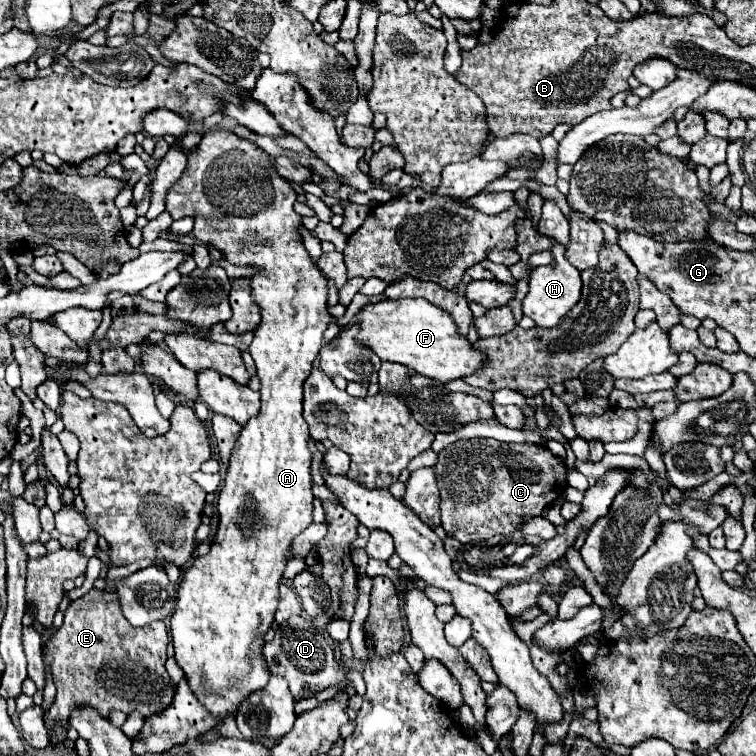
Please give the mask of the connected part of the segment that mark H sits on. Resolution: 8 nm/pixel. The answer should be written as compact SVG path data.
M553 240L553 248L549 250L555 256L555 264L539 266L531 272L529 292L523 298L523 314L529 316L539 328L553 328L581 298L581 272L565 260L565 246Z

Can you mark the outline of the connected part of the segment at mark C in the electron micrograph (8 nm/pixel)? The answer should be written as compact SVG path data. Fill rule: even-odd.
M477 438L477 440L457 440L443 448L437 456L435 474L441 492L441 526L447 536L459 540L461 544L469 544L475 540L489 540L495 534L513 534L519 532L521 520L525 516L539 516L545 506L551 506L559 494L567 488L567 466L563 460L553 456L545 446L543 454L539 446L523 442L523 444L505 444L493 438Z

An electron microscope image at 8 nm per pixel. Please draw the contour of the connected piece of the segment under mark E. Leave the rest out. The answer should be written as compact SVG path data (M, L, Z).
M91 588L83 598L71 602L65 610L63 626L45 646L57 686L55 702L45 714L47 728L51 730L57 722L67 726L69 712L79 708L79 704L91 704L105 716L113 710L125 714L137 710L143 718L163 712L173 700L173 690L177 690L165 670L167 642L165 622L159 620L143 628L133 628L125 620L113 592Z

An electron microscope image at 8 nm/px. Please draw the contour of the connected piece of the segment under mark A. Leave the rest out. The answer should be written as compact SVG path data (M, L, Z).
M211 128L203 134L201 142L197 148L193 148L189 152L189 166L187 166L187 172L181 180L177 180L177 184L173 184L173 188L169 188L167 192L167 198L165 198L165 212L171 214L173 220L179 220L179 218L185 218L185 216L191 216L195 220L195 226L191 230L191 234L201 240L203 244L213 244L217 250L223 252L223 258L237 264L237 266L245 266L245 264L251 264L251 266L257 266L259 268L259 274L253 276L251 280L251 288L253 288L253 298L255 302L261 306L261 324L257 326L255 330L255 338L249 346L249 352L255 360L255 366L257 366L257 376L261 380L261 412L251 418L245 428L241 430L241 436L233 448L233 454L231 454L231 460L229 460L229 468L227 468L227 478L225 478L225 484L219 492L219 498L217 498L217 518L219 518L219 524L217 524L217 532L211 540L211 550L209 554L205 556L197 556L191 566L185 570L183 578L181 578L181 584L179 584L179 600L177 600L177 610L175 614L171 616L171 634L173 634L173 646L175 646L175 658L179 662L179 666L183 668L185 672L185 678L189 680L189 686L193 690L193 694L197 696L197 700L215 716L227 716L227 714L235 714L241 700L245 700L245 696L265 688L267 680L269 680L269 670L267 670L267 664L265 664L265 658L263 658L263 636L265 632L271 628L273 624L273 614L275 614L275 608L277 608L277 600L279 600L279 582L281 582L281 576L283 576L283 570L285 570L285 560L287 560L287 552L291 548L291 542L297 534L301 534L311 522L313 522L313 494L311 494L311 452L307 448L307 440L311 438L309 432L307 432L307 422L303 420L301 416L301 402L303 402L303 382L307 380L311 368L313 368L313 362L315 358L319 356L319 350L323 346L323 332L327 330L329 322L331 322L331 316L327 312L327 280L323 278L323 274L315 268L315 264L311 262L303 242L301 242L301 236L297 232L297 228L301 226L301 216L293 210L293 204L297 200L297 194L293 192L293 188L289 186L287 180L283 180L275 168L271 166L271 162L267 160L267 154L257 148L253 142L249 140L241 140L237 138L233 132L229 130L223 130L223 128Z

